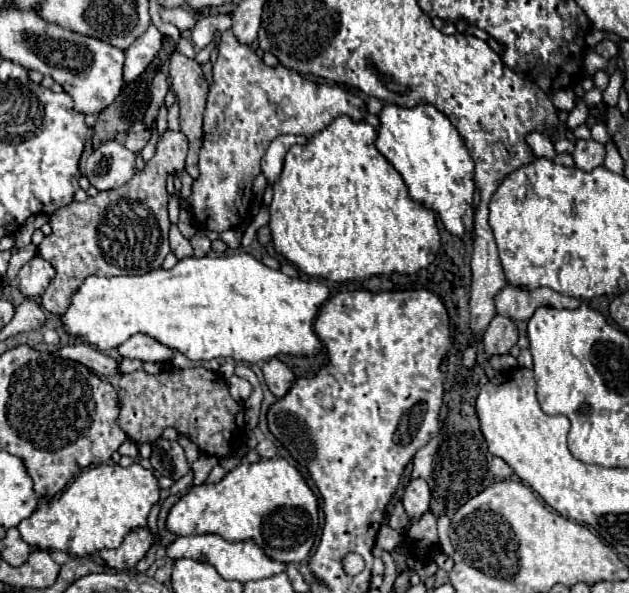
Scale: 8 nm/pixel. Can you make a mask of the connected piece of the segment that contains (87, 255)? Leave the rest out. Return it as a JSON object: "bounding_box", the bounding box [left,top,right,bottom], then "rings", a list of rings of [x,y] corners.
{"bounding_box":[39,131,187,315],"rings":[[[165,131],[157,143],[155,157],[119,189],[101,191],[87,201],[73,201],[49,217],[51,235],[39,243],[39,255],[47,259],[57,275],[43,293],[43,307],[55,315],[65,313],[71,293],[89,275],[143,275],[159,269],[169,249],[169,215],[165,179],[169,173],[182,170],[187,157],[187,137],[177,131]]]}

